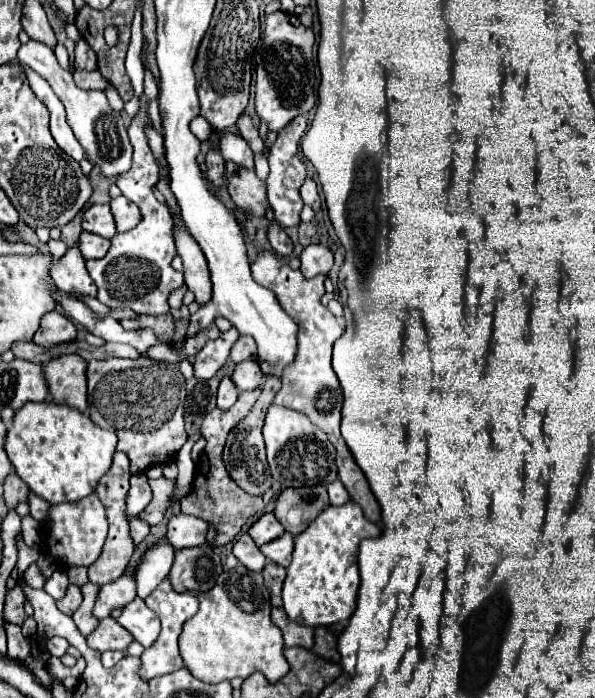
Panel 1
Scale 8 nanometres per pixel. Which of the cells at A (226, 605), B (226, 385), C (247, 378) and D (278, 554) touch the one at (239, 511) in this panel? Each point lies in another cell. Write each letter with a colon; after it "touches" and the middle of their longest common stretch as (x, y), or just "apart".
A: apart
B: touches (231, 406)
C: touches (249, 390)
D: apart

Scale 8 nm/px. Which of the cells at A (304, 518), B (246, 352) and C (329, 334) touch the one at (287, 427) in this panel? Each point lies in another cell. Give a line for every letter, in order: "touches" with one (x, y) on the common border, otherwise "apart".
A: touches (296, 487)
B: apart
C: touches (316, 426)

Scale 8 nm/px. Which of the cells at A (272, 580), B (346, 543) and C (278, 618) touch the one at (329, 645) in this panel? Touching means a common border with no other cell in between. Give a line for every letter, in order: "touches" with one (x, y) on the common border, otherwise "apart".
A: apart
B: touches (329, 625)
C: touches (313, 638)

